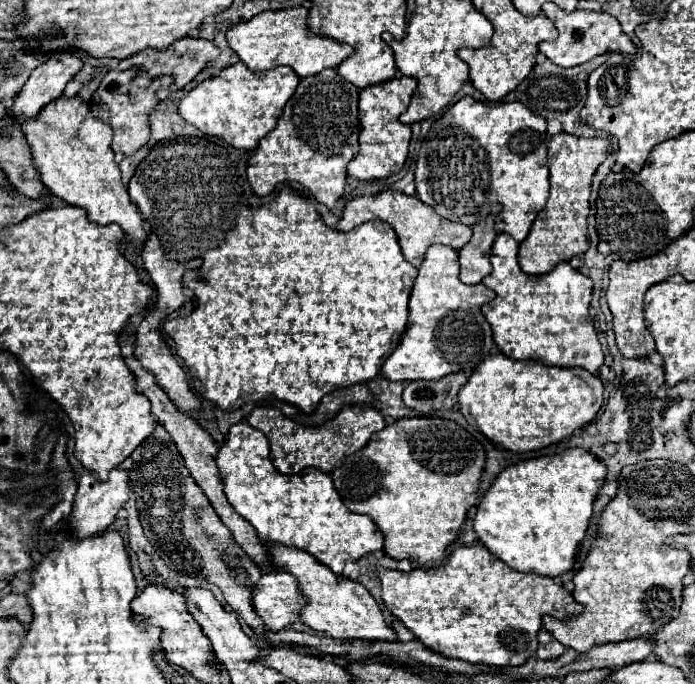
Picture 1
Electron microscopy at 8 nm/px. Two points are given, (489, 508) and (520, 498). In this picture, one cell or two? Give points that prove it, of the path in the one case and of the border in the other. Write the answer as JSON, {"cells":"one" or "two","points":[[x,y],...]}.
{"cells":"one","points":[[491,500]]}

